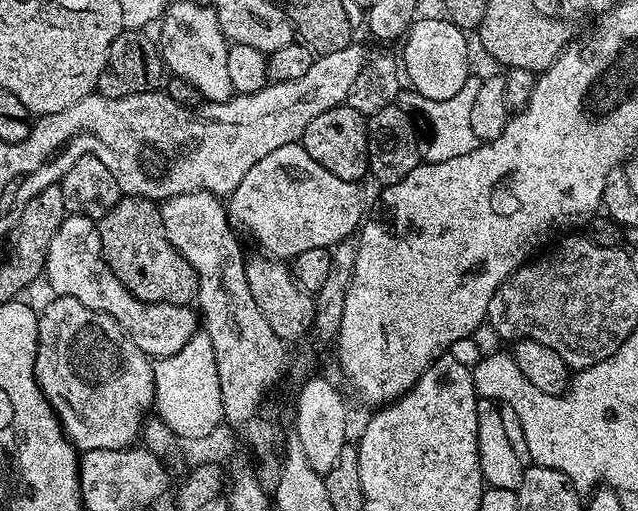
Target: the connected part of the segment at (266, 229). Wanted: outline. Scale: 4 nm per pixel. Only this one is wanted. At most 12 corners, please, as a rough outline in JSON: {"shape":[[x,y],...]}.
{"shape":[[302,142],[261,157],[225,206],[290,261],[360,230],[359,183]]}

